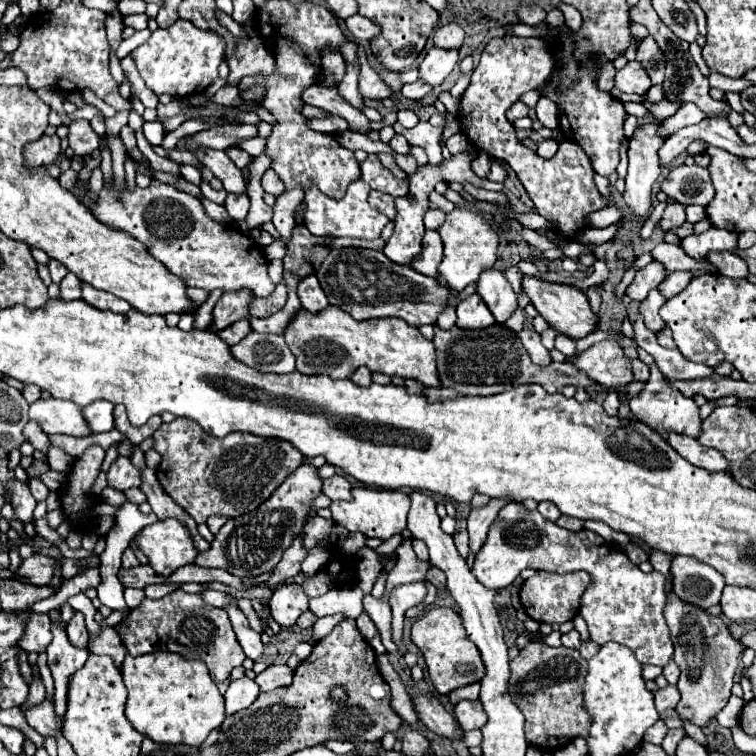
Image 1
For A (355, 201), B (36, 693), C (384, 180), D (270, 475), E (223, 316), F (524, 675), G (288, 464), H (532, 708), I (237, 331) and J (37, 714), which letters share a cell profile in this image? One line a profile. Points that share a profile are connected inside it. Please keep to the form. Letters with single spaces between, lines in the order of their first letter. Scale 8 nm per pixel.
A
B
C
D G
E
F H
I
J

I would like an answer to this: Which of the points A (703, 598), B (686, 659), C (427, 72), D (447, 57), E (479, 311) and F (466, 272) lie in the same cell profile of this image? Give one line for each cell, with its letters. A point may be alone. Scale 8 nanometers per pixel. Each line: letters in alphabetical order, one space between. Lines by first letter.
A
B
C D
E
F

